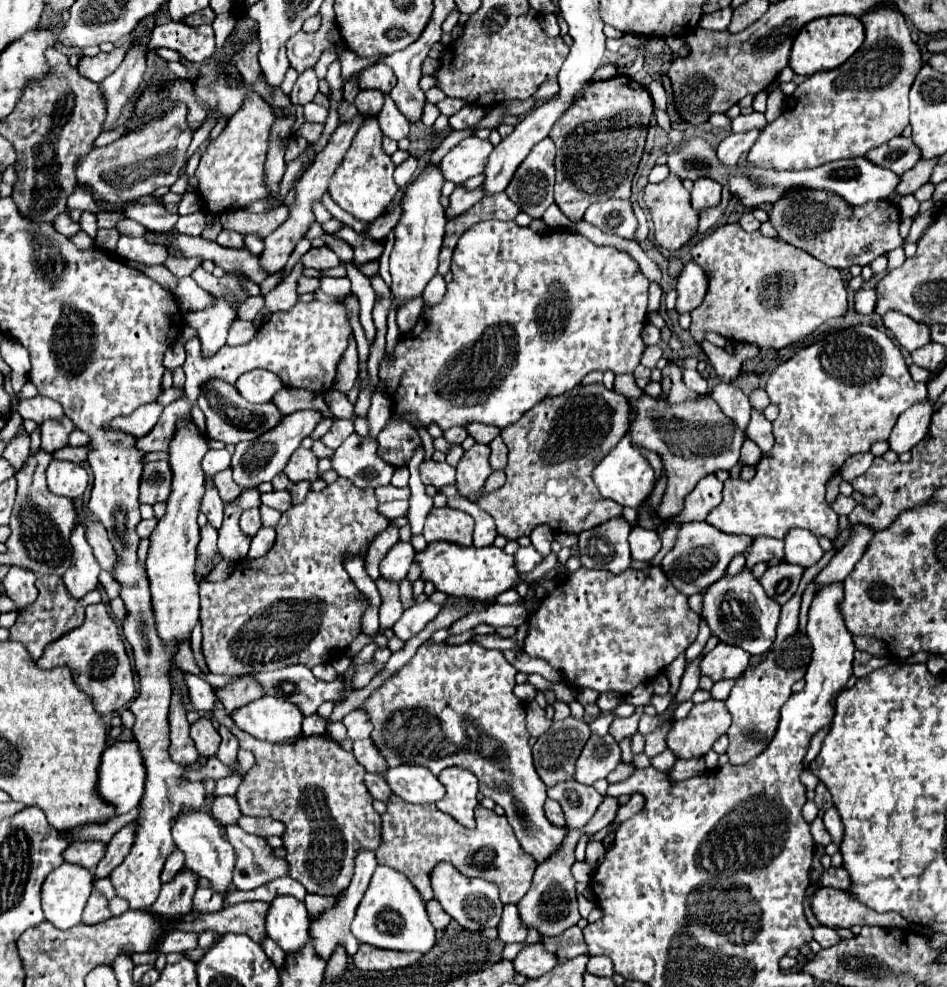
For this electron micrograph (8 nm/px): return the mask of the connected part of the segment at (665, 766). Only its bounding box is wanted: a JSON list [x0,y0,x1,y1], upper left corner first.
[652,750,676,772]

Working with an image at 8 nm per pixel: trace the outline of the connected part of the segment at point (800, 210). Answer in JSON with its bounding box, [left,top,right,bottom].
[770,190,904,268]

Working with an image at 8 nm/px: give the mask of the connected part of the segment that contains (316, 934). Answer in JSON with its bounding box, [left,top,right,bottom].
[308,852,376,962]

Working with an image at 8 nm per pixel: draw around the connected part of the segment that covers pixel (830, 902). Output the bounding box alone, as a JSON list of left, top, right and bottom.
[812,888,908,930]

